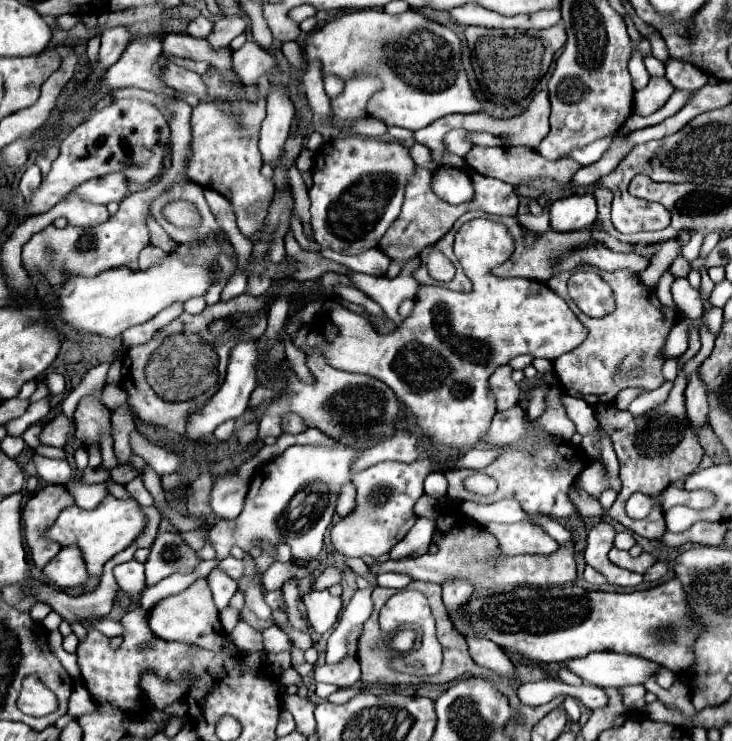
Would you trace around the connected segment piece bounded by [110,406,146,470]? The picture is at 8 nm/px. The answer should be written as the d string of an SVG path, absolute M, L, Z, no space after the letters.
M118 406L112 410L112 418L110 418L110 424L112 424L112 438L114 438L114 452L116 456L126 464L126 462L132 462L134 468L142 470L146 466L146 462L140 458L140 456L134 456L130 452L130 444L128 444L128 438L130 438L130 432L136 428L134 424L134 418L130 416L130 412L124 408L124 406Z

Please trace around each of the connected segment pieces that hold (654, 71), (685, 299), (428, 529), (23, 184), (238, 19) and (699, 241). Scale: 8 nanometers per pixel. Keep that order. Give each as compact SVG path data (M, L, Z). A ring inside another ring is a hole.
M652 54L644 56L644 66L650 72L650 76L664 76L664 64L658 58L654 58Z
M676 278L672 284L671 293L676 306L686 318L702 318L704 306L702 306L700 292L692 288L686 278Z
M418 518L416 524L410 528L410 532L392 548L390 558L392 560L400 560L400 558L410 556L412 552L426 554L430 542L432 542L434 528L436 528L436 520L434 518Z
M30 166L30 168L24 172L22 180L20 180L20 192L28 198L28 196L34 192L34 188L38 188L40 182L42 182L40 168L38 168L38 166Z
M222 16L212 32L206 36L206 42L212 46L212 48L226 48L230 46L230 42L242 34L246 28L246 20L242 16Z
M692 234L692 240L682 248L682 256L684 256L686 260L698 258L702 244L704 244L704 234Z

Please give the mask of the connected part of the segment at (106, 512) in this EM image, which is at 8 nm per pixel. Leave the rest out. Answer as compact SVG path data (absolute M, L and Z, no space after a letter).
M108 494L106 500L94 510L84 510L78 506L66 508L58 516L58 520L46 530L46 536L48 536L48 540L62 544L62 548L78 546L78 550L82 552L82 560L86 562L88 576L96 578L102 574L104 564L114 554L118 554L130 546L130 542L140 534L144 524L146 524L146 520L144 520L144 514L140 512L136 500L118 500Z

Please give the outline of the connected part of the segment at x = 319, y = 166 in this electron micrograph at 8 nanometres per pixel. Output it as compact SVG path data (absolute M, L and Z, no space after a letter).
M358 136L326 142L322 150L316 152L312 168L314 186L310 188L310 200L312 200L310 212L312 212L314 240L320 246L330 246L334 252L340 254L362 254L378 246L384 232L400 214L404 200L404 186L408 176L412 174L414 174L414 162L408 156L406 146L400 142L384 142L376 138L358 138Z

